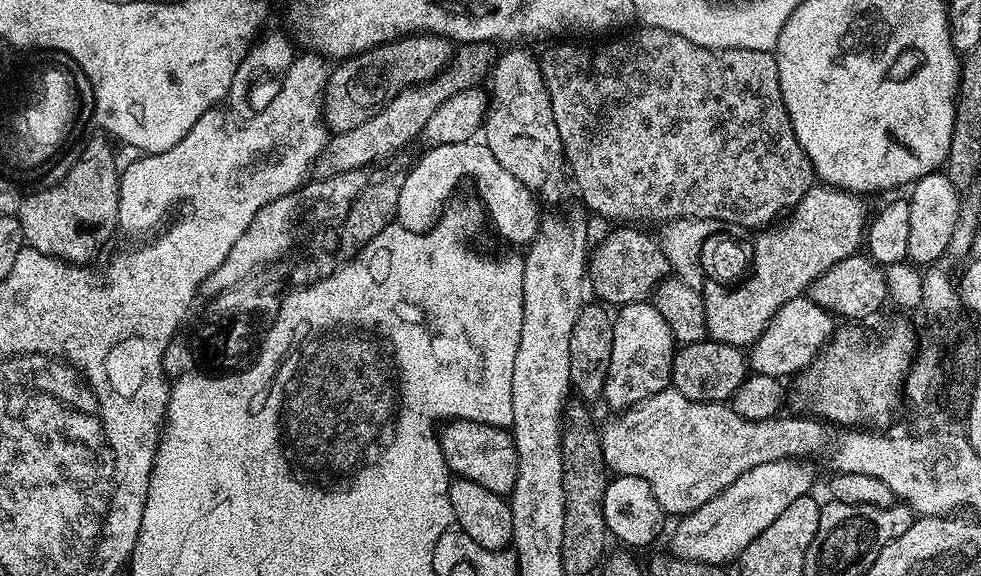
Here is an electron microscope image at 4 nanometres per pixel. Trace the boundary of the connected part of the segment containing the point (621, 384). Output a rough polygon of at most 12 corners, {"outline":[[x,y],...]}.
{"outline":[[652,302],[623,305],[602,400],[669,387],[678,341]]}

